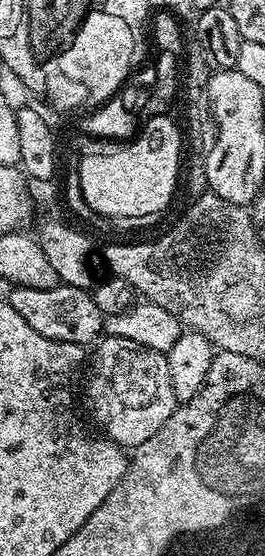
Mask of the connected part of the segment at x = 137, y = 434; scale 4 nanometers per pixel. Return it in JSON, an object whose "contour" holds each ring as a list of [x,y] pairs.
{"contour":[[[109,336],[103,337],[93,350],[88,362],[90,375],[86,378],[86,406],[95,424],[102,429],[99,431],[105,437],[111,438],[118,446],[133,448],[144,444],[148,436],[160,432],[164,420],[168,420],[168,416],[172,416],[172,412],[180,405],[176,400],[176,392],[172,392],[172,375],[168,372],[166,356],[152,348],[144,348],[144,344],[136,344],[136,340]]]}

